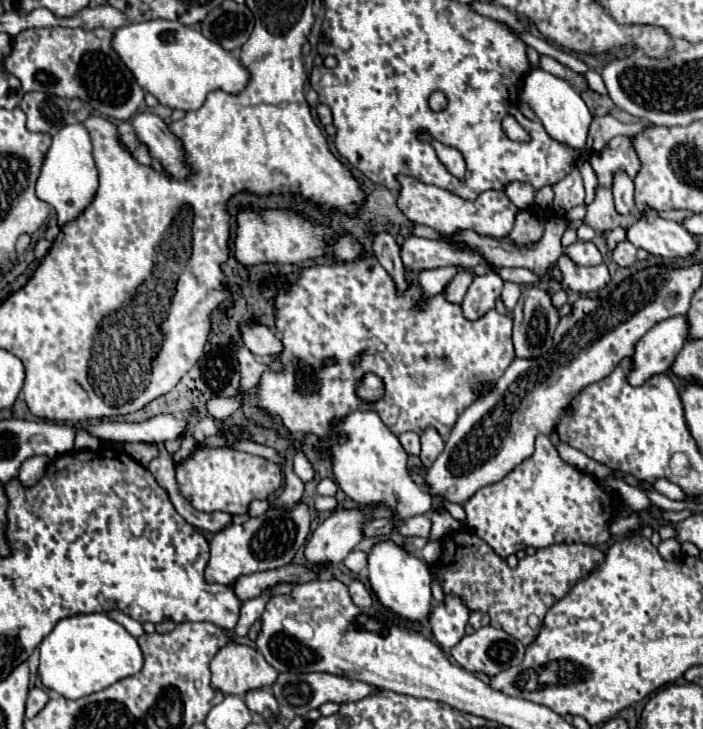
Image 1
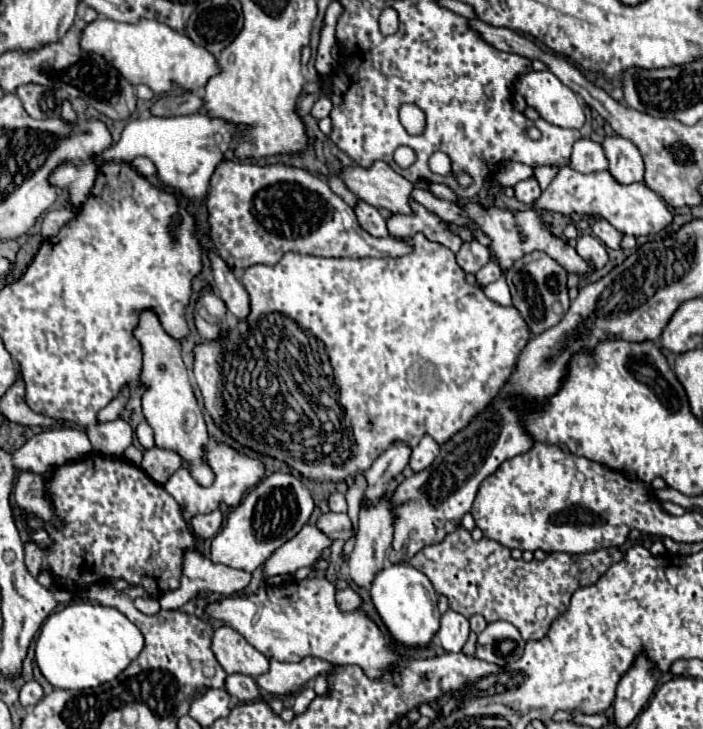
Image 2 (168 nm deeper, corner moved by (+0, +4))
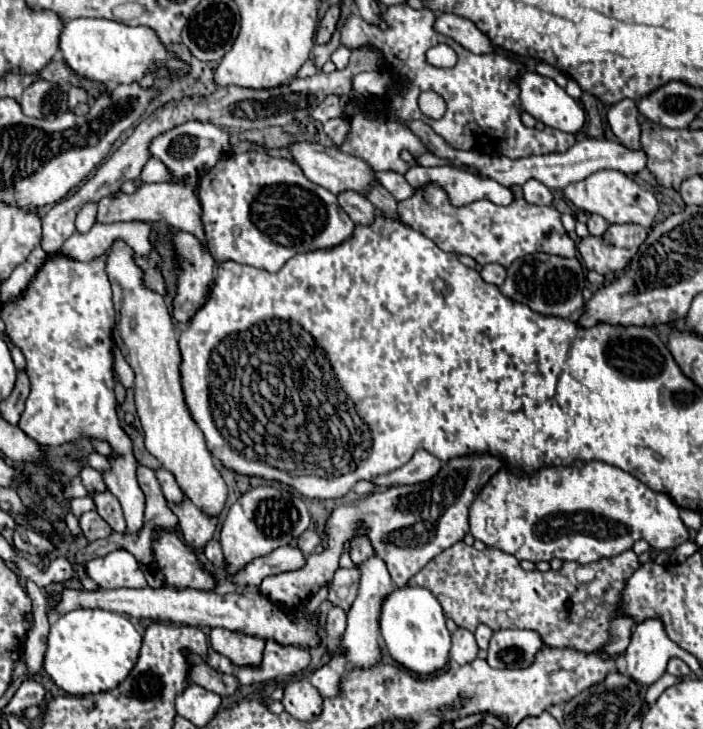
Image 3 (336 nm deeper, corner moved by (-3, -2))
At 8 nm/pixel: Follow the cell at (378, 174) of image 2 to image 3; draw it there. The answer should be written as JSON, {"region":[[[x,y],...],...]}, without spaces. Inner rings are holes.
{"region":[[[299,141],[299,143],[291,143],[287,145],[287,151],[291,153],[295,165],[303,171],[303,175],[329,189],[331,193],[341,193],[345,189],[351,189],[351,191],[357,191],[357,193],[367,193],[369,191],[369,185],[373,183],[373,169],[369,169],[369,165],[365,165],[365,161],[353,157],[353,155],[347,155],[343,153],[339,147],[325,147],[321,143],[311,143],[311,141]]]}

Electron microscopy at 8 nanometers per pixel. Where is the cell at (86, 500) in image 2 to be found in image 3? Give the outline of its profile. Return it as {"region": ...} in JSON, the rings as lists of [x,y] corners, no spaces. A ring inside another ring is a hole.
{"region":[[[109,491],[105,493],[95,493],[93,495],[95,503],[97,503],[97,513],[113,525],[113,531],[123,533],[125,531],[125,517],[121,513],[121,505],[117,501],[117,497],[113,497]]]}

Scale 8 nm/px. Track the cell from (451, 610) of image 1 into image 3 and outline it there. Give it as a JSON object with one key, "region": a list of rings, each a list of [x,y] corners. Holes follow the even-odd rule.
{"region":[[[457,629],[453,635],[453,647],[451,647],[451,659],[457,665],[465,665],[471,663],[477,657],[477,643],[475,643],[475,635],[467,629]]]}

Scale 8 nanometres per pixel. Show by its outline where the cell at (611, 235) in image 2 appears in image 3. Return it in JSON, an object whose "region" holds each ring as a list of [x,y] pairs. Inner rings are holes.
{"region":[[[589,215],[587,219],[587,229],[591,235],[601,235],[607,229],[607,221],[601,215]]]}

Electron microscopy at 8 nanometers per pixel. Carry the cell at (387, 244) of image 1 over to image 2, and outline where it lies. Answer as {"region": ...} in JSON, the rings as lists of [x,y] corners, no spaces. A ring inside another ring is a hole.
{"region":[[[360,201],[354,211],[356,211],[356,217],[358,217],[358,223],[360,223],[372,237],[388,237],[386,221],[382,219],[382,215],[378,213],[376,207]]]}

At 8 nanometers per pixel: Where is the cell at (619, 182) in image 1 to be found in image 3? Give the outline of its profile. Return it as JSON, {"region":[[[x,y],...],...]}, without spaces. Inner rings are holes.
{"region":[[[623,99],[617,105],[613,105],[607,113],[607,121],[609,121],[609,127],[613,129],[615,137],[623,145],[629,145],[629,149],[639,147],[641,121],[639,121],[637,103],[633,99]]]}

